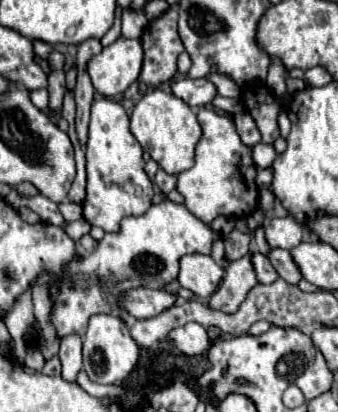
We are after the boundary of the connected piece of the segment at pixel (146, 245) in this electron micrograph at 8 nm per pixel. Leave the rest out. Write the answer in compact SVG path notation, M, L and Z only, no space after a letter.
M169 199L159 205L151 205L147 213L139 217L125 217L121 223L121 233L105 233L97 243L97 249L79 261L69 263L63 281L49 291L53 301L51 323L57 329L59 337L69 333L85 333L87 321L97 313L113 313L123 317L117 299L125 289L131 287L155 287L163 289L167 283L175 281L179 275L179 261L189 253L209 255L213 243L219 239L219 233L197 219L185 205L173 203Z

